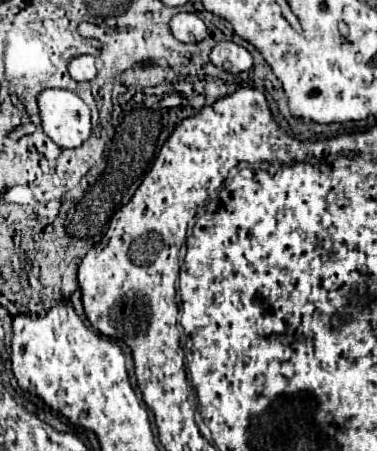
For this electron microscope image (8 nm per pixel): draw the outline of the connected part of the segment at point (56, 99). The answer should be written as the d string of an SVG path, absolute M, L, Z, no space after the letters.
M44 89L38 95L44 133L62 149L80 147L90 137L88 105L66 89Z

